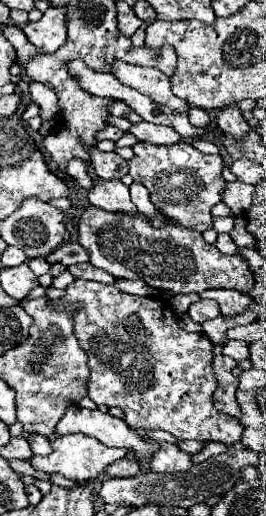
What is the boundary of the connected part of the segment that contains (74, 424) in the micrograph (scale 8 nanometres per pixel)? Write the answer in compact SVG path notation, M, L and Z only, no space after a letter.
M73 405L65 411L61 421L57 423L55 433L57 435L83 433L111 447L133 449L133 457L139 461L151 457L159 449L157 443L145 441L145 437L141 437L135 429L131 429L123 419L117 419L109 413L101 413L99 409L89 411L79 405Z

